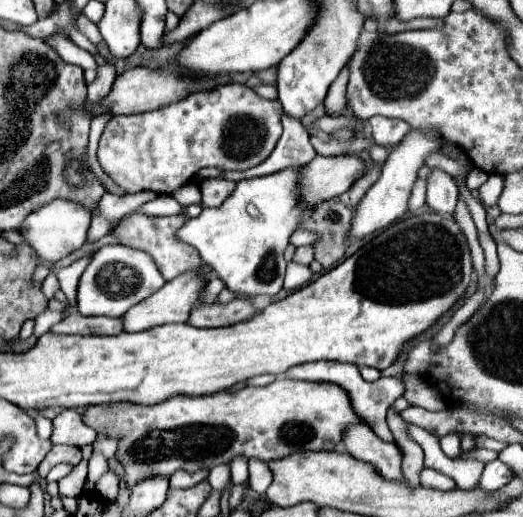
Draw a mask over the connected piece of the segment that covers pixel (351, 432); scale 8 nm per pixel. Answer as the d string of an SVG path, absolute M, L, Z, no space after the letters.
M355 423L347 427L343 435L343 445L347 453L355 459L375 465L375 469L385 479L403 479L399 447L395 443L379 439L365 423Z

